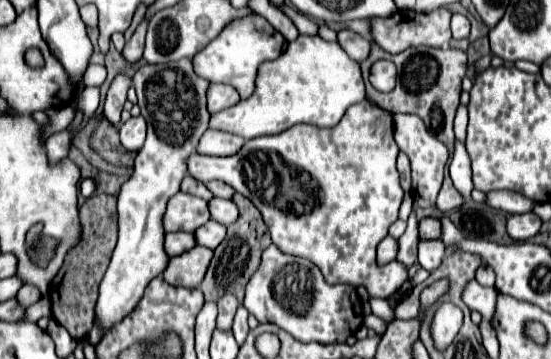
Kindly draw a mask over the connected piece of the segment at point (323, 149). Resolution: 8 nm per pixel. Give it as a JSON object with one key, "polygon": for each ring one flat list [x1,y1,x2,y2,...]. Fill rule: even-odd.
{"polygon":[[361,101,351,105,339,125,331,129,299,123,277,135,245,141,241,151,231,157,193,153,187,159,187,173,201,183,213,179,223,181,237,193,245,195,261,211,271,241,279,251,309,259,321,269,327,283,363,285,369,291,369,297,387,299,407,281,407,271,383,269,375,263,375,249,387,237,389,225,399,219,399,207,403,201,403,189,395,169,397,155,399,147,393,139,393,115,375,103]]}

